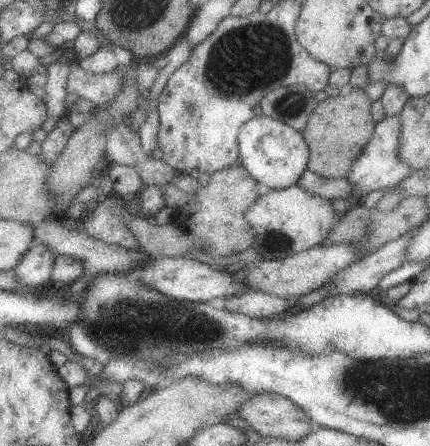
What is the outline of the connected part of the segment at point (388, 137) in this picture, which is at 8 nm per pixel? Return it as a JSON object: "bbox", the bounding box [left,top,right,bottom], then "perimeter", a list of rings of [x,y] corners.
{"bbox":[348,114,414,198],"perimeter":[[[401,114],[385,116],[384,120],[377,123],[374,138],[358,157],[351,174],[348,176],[348,179],[354,183],[358,198],[362,198],[372,190],[393,189],[413,173],[414,170],[410,164],[404,162],[399,155],[402,133],[403,118]]]}

